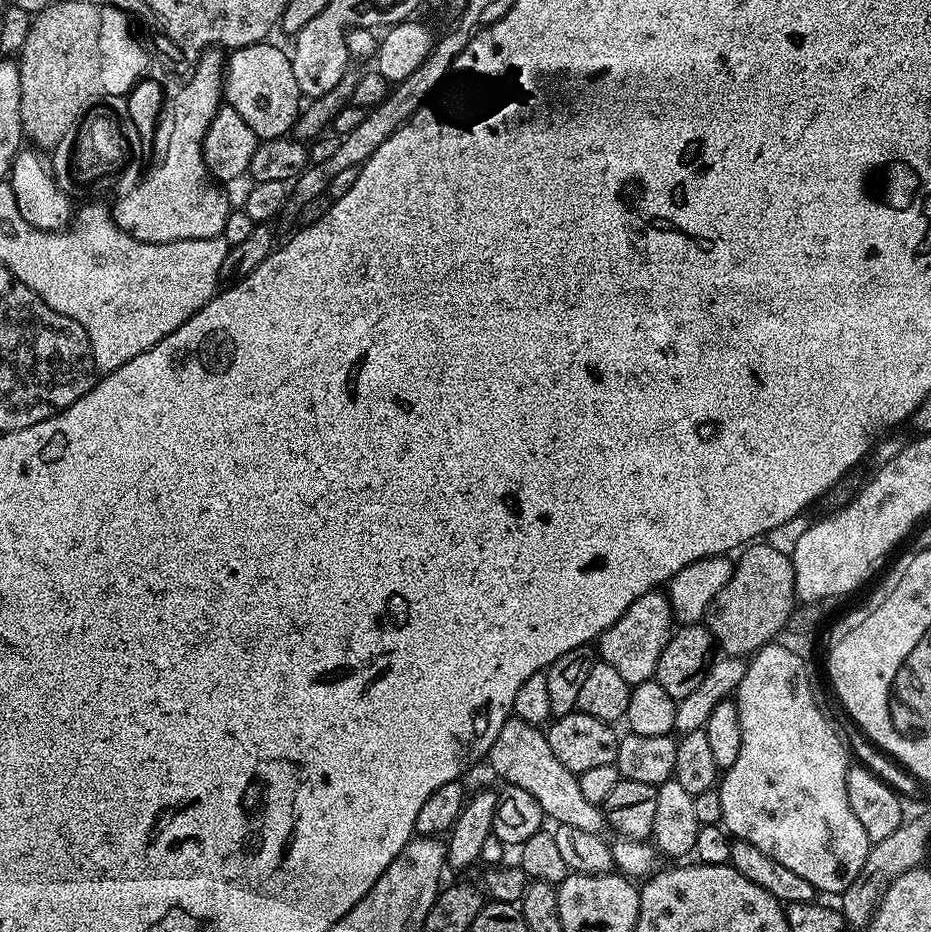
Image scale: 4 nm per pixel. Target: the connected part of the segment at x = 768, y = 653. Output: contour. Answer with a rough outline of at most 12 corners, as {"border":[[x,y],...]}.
{"border":[[780,643],[734,693],[722,824],[817,893],[870,847],[850,756]]}

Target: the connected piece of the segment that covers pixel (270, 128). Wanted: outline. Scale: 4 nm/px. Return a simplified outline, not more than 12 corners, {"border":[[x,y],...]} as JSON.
{"border":[[272,42],[235,49],[222,96],[264,142],[302,111],[292,57]]}

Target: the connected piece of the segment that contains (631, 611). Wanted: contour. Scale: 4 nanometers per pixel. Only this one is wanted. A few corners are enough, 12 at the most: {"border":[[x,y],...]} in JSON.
{"border":[[663,591],[638,598],[598,638],[629,686],[653,679],[674,631]]}

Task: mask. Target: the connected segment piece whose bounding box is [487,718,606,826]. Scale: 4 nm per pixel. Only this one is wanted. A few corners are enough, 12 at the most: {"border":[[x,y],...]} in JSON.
{"border":[[510,718],[487,759],[559,825],[605,813],[555,758],[547,735]]}

